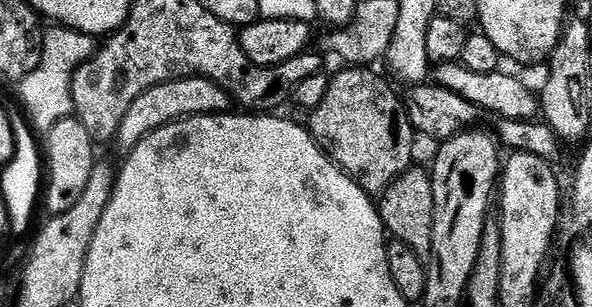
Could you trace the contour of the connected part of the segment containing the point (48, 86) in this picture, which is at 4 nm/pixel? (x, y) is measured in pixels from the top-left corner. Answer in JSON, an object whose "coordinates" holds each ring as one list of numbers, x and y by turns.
{"coordinates":[[60,24,50,25,43,32,43,52,36,70,20,81,21,98,26,115,34,129,47,134,56,123,70,117,73,109,73,78,78,68,97,51,96,39]]}

